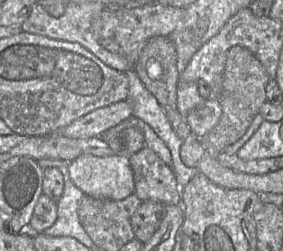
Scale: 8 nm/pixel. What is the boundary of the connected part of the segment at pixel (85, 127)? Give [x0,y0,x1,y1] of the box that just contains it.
[52,99,133,139]

